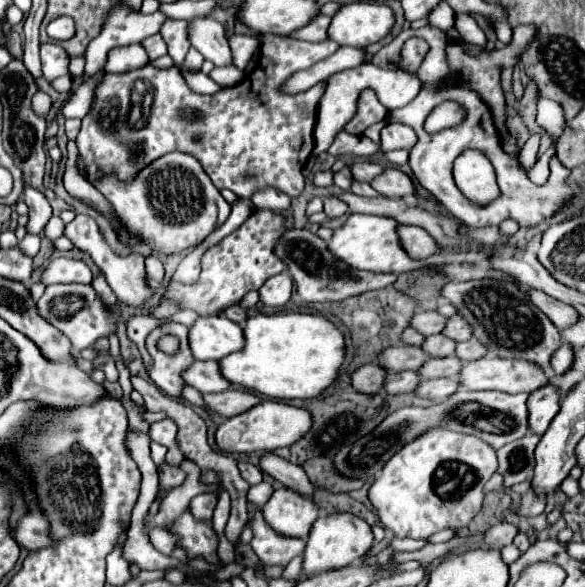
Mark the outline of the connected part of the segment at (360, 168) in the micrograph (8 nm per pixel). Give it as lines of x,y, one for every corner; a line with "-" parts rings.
357,162
355,170
353,170
353,178
359,182
371,182
371,178
381,174
383,170
385,168
381,164
375,164
375,162

